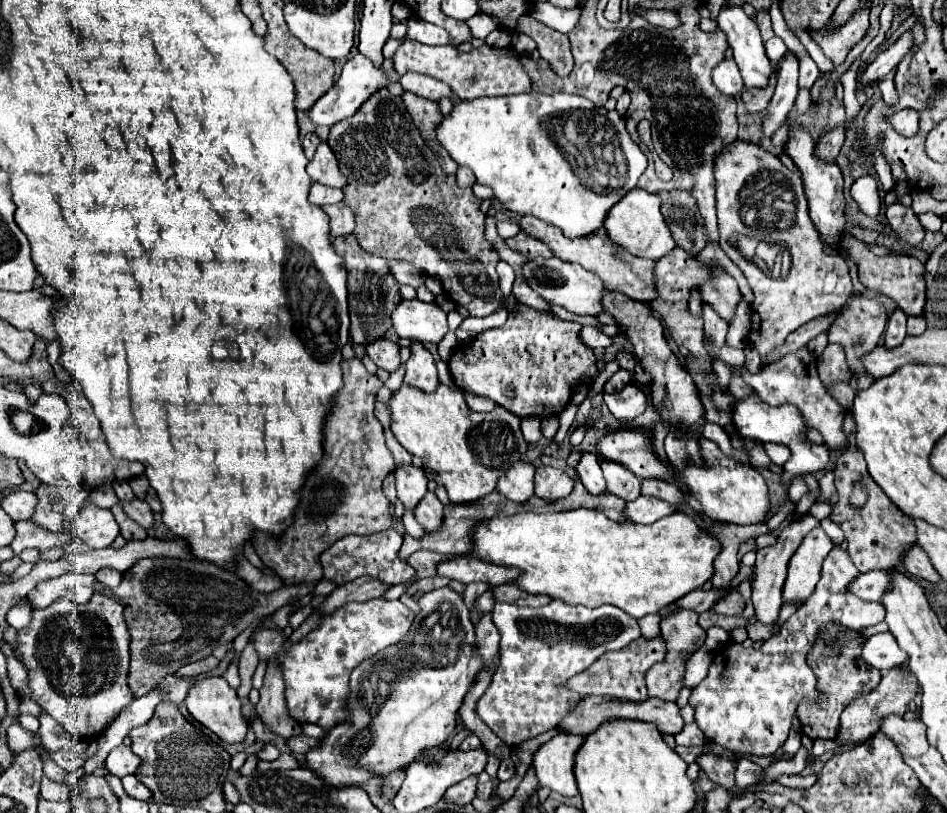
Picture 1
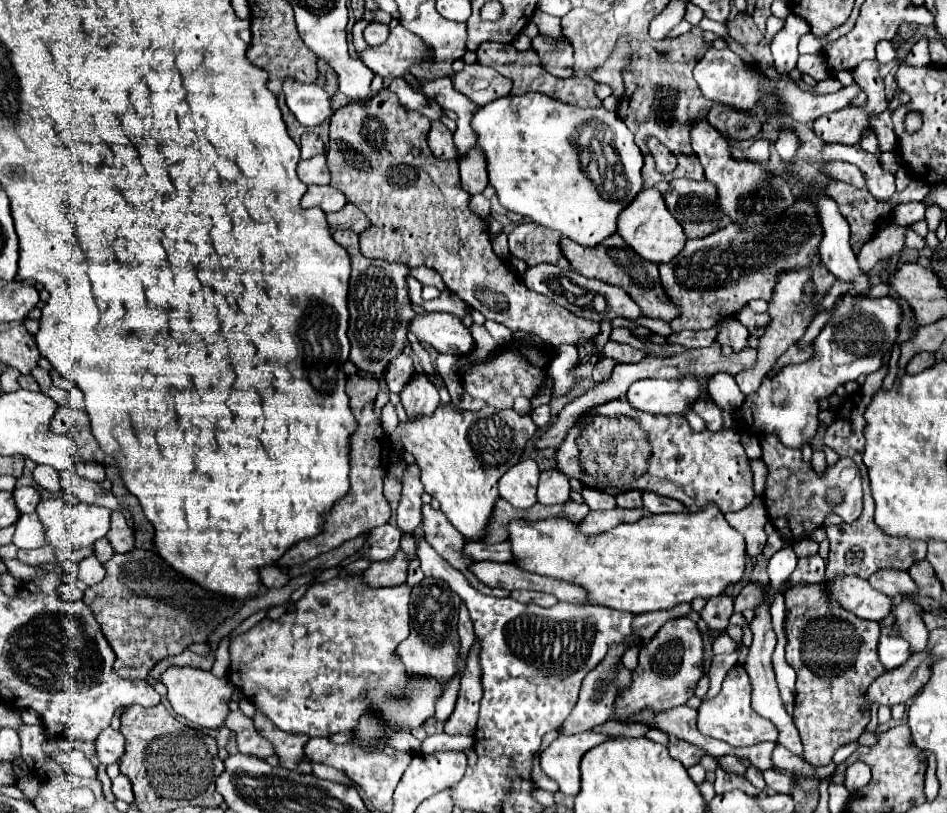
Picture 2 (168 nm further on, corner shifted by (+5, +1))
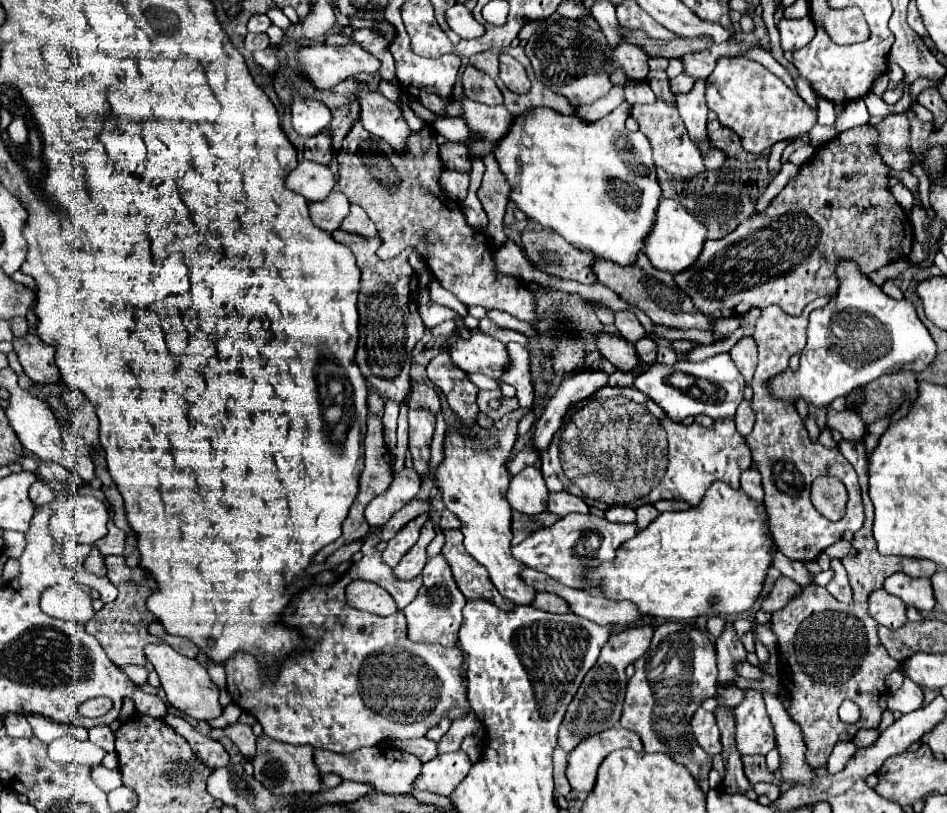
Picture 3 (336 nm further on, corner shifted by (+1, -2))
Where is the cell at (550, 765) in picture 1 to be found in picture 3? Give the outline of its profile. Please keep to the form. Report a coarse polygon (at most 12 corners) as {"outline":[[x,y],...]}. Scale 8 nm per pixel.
{"outline":[[612,727],[568,755],[572,789],[590,793],[616,749],[642,751],[638,733]]}

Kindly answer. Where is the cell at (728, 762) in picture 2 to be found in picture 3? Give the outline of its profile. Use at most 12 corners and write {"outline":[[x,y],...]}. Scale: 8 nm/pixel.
{"outline":[[744,757],[746,777],[752,785],[782,783],[768,771],[764,757]]}

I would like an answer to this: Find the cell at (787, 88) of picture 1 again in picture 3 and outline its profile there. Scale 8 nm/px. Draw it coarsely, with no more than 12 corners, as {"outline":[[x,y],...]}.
{"outline":[[810,17],[778,23],[784,51],[802,49],[816,35]]}

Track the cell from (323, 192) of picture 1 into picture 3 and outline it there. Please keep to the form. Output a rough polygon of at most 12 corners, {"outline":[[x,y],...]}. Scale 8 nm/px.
{"outline":[[332,191],[310,203],[310,219],[326,233],[340,229],[348,199]]}

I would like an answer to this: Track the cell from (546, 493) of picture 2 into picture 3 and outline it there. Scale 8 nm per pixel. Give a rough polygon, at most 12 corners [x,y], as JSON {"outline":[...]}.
{"outline":[[566,491],[550,493],[548,511],[590,513],[588,505]]}

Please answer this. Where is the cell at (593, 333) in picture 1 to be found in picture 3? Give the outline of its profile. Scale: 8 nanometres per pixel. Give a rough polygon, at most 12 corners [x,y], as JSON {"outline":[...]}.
{"outline":[[668,345],[658,347],[658,361],[672,363],[678,361],[678,355]]}

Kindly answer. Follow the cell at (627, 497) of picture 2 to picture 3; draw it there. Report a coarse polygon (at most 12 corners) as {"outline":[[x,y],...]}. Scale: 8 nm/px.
{"outline":[[654,505],[636,509],[638,531],[646,529],[660,513]]}

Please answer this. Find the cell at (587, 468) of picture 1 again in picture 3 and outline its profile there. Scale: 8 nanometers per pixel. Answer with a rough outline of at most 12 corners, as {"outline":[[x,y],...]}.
{"outline":[[610,507],[606,519],[612,523],[634,523],[630,507]]}

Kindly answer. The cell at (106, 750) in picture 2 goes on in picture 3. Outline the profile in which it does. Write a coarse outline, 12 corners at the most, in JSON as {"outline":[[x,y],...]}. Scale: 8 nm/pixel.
{"outline":[[108,725],[88,729],[88,739],[114,751],[114,733]]}

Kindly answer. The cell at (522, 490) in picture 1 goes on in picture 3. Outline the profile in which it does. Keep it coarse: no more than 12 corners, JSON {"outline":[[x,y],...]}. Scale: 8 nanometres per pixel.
{"outline":[[522,469],[506,493],[512,509],[540,515],[548,507],[542,471]]}

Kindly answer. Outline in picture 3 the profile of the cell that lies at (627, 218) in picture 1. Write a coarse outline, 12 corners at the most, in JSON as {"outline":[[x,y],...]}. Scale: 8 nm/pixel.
{"outline":[[662,199],[644,253],[678,275],[698,261],[704,223]]}

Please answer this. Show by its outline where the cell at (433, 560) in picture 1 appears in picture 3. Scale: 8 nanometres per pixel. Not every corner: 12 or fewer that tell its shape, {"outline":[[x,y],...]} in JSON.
{"outline":[[572,513],[534,531],[512,553],[562,585],[588,577],[632,539],[634,523]]}

